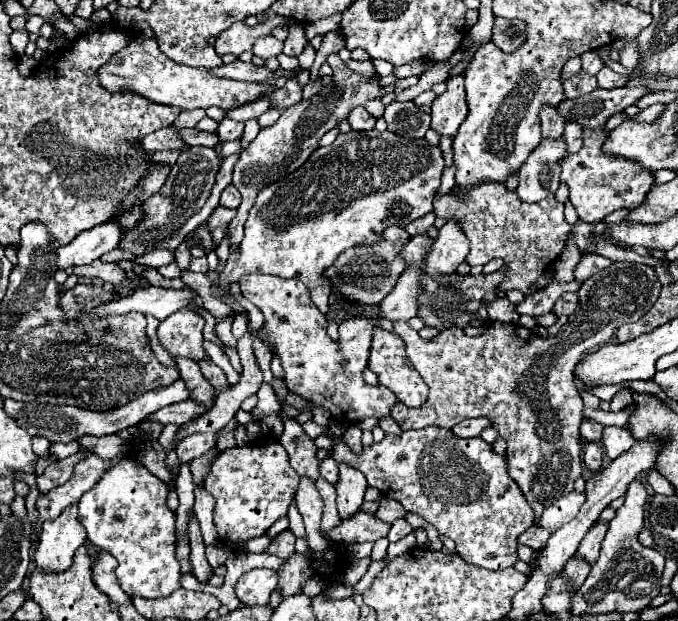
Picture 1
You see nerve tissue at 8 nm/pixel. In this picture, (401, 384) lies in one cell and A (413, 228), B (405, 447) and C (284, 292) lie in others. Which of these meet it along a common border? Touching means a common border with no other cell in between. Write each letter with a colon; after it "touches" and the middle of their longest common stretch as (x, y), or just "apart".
A: apart
B: apart
C: touches (370, 344)

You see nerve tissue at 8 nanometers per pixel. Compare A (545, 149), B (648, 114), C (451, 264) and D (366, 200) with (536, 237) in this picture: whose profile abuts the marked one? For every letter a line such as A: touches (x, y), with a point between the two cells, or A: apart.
A: touches (531, 202)
B: apart
C: touches (464, 232)
D: touches (432, 202)

